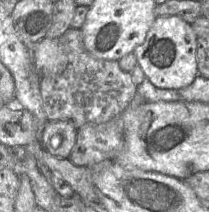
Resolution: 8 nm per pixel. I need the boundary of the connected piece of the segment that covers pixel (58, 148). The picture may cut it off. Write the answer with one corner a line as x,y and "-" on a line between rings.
70,120
48,121
41,136
42,148
52,156
68,159
78,128

